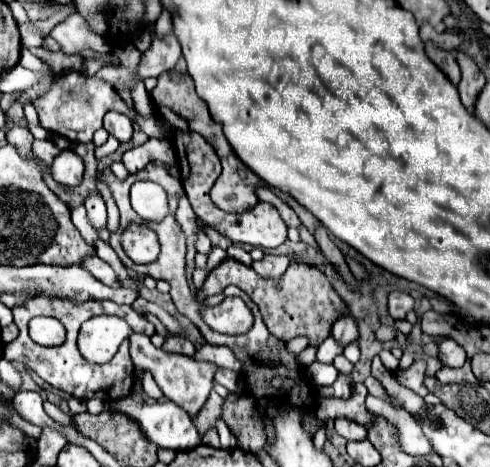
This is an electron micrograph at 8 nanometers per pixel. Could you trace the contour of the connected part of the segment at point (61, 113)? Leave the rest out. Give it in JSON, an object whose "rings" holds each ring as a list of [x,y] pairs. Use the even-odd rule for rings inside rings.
{"rings":[[[77,71],[59,75],[51,83],[51,87],[47,89],[45,95],[39,97],[37,101],[33,101],[33,107],[37,109],[39,121],[47,131],[59,133],[75,143],[89,143],[93,133],[97,129],[101,129],[101,123],[103,123],[103,117],[107,111],[119,111],[119,113],[127,115],[131,121],[135,121],[141,127],[141,131],[147,137],[169,139],[169,129],[165,125],[161,125],[157,119],[143,119],[143,115],[139,115],[133,107],[127,107],[127,103],[117,95],[117,91],[109,83],[99,81],[95,77],[87,77]]]}

